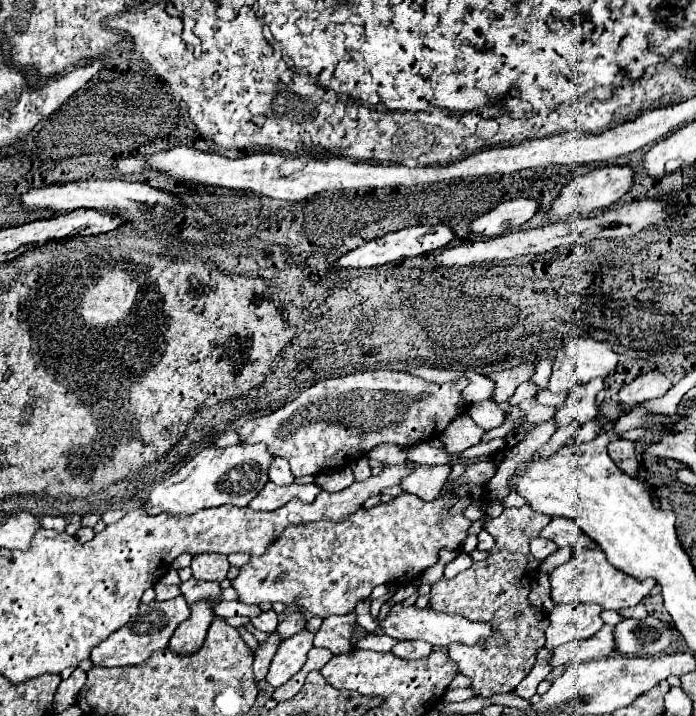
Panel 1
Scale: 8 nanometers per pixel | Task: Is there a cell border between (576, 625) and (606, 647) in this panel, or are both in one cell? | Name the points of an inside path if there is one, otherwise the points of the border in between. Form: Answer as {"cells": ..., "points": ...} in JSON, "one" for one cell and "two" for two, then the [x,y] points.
{"cells":"two","points":[[553,652],[558,647],[571,643],[573,640],[593,637],[605,624]]}

